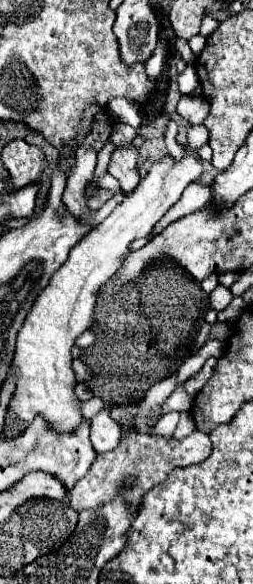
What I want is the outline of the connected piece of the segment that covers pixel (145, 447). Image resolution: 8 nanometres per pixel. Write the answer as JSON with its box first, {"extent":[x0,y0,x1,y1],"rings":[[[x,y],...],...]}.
{"extent":[69,429,211,511],"rings":[[[131,429],[129,433],[121,435],[117,449],[97,455],[97,461],[93,461],[89,473],[77,481],[77,485],[69,493],[69,505],[75,511],[83,509],[95,509],[101,507],[115,497],[123,497],[131,509],[135,509],[143,495],[165,481],[165,477],[177,469],[177,467],[189,467],[195,463],[205,461],[211,455],[211,439],[209,435],[201,431],[193,431],[185,439],[175,439],[175,437],[161,437],[155,433],[139,433],[137,429]]]}

